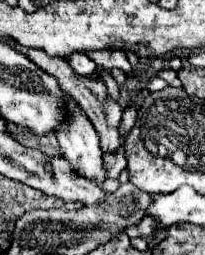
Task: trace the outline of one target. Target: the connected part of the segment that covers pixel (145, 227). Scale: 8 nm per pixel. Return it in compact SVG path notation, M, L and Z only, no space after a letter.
M144 218L144 222L140 222L140 226L132 226L132 228L128 228L126 230L126 234L130 236L130 238L134 238L134 236L142 236L142 238L148 238L148 236L152 236L152 232L156 230L156 220L154 218Z

